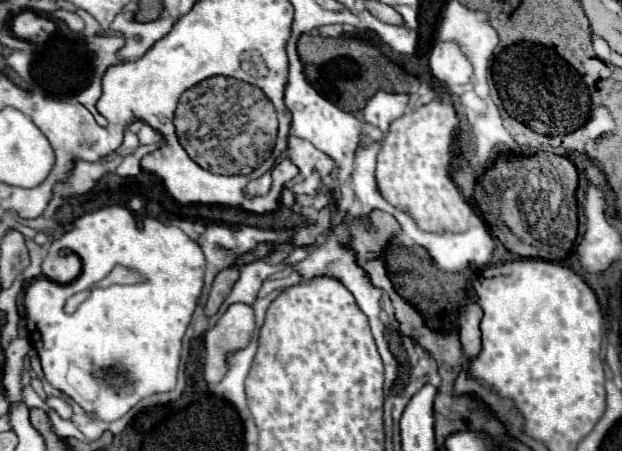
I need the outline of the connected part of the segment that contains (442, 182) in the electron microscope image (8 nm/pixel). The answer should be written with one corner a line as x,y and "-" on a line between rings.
436,97
420,109
396,119
384,135
384,143
378,153
376,185
380,195
396,209
408,213
416,225
428,233
462,233
468,229
468,219
474,213
448,171
450,145
456,127
458,115
452,101

